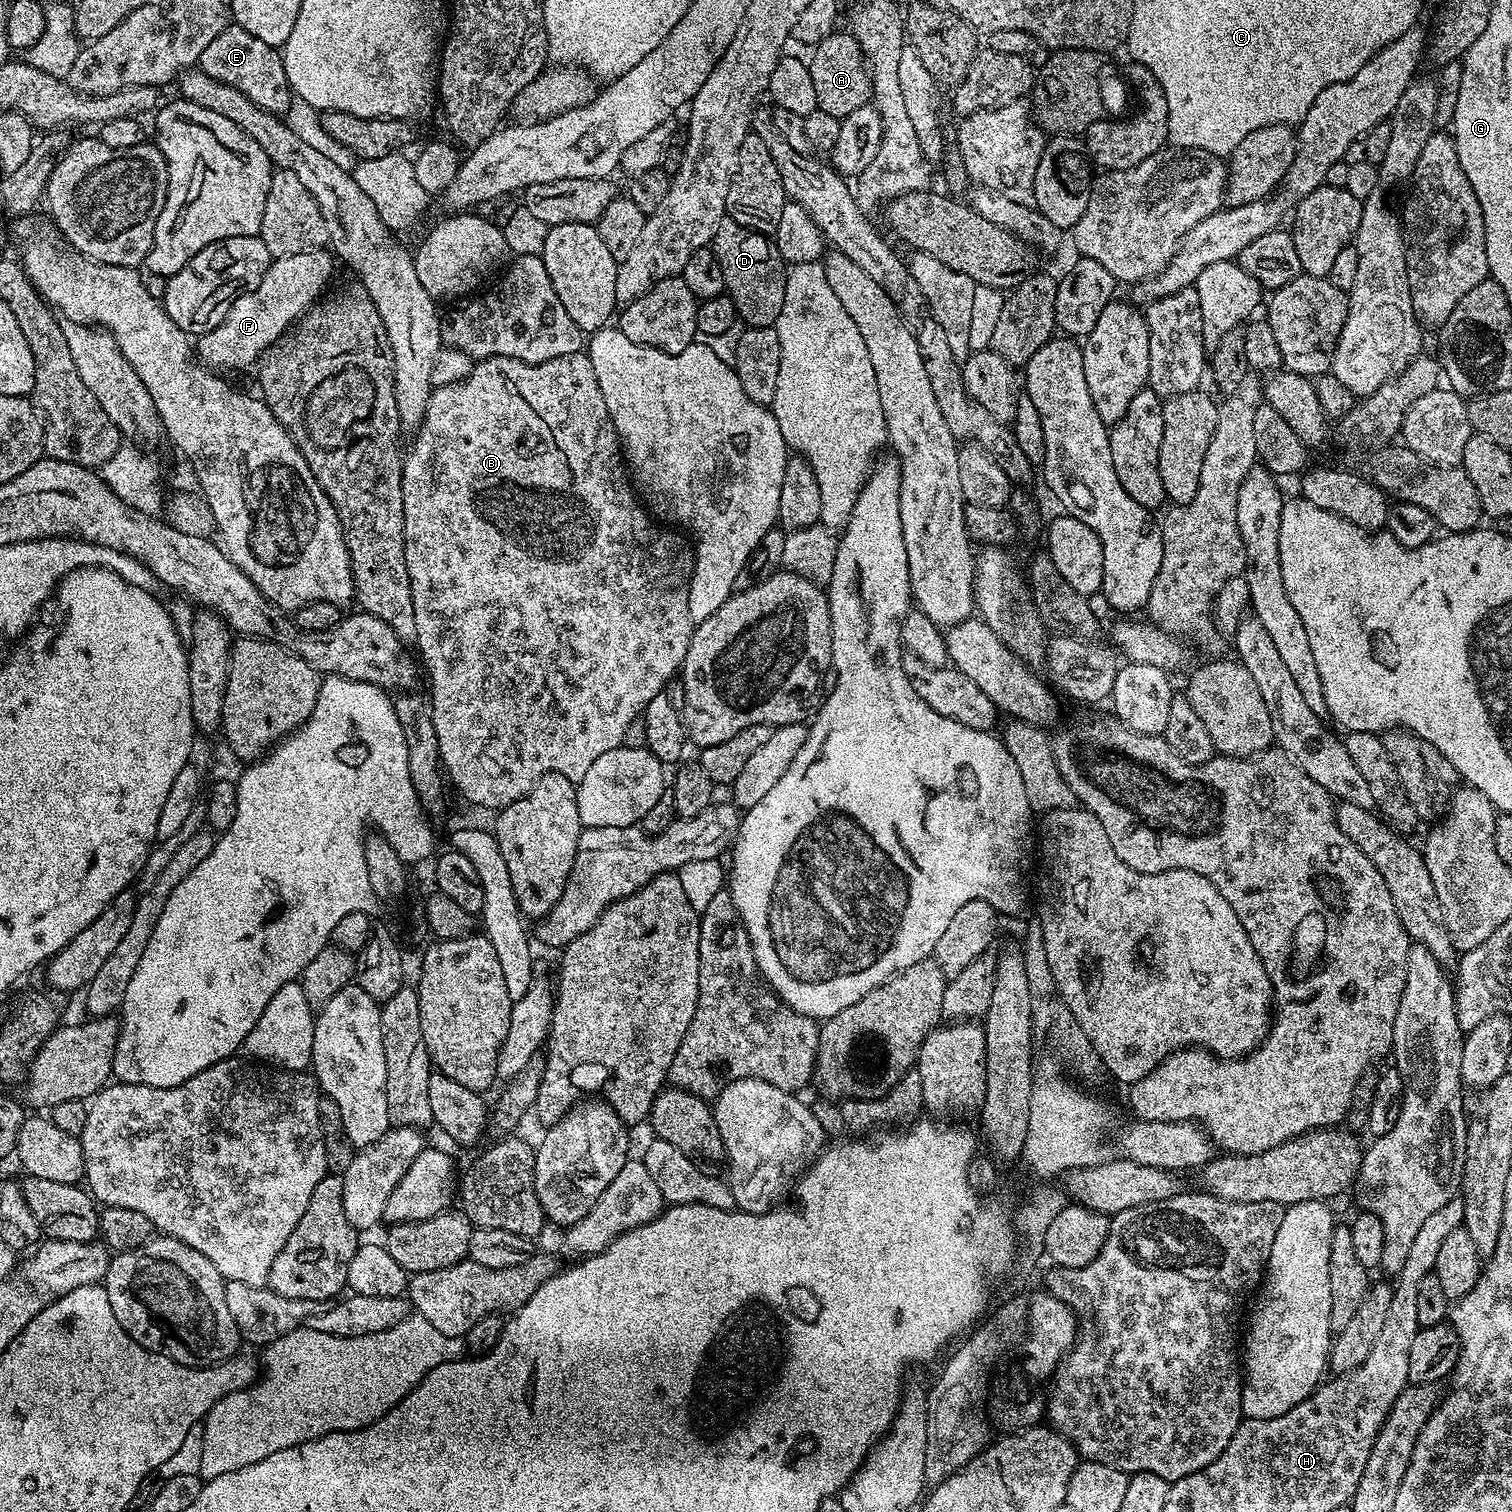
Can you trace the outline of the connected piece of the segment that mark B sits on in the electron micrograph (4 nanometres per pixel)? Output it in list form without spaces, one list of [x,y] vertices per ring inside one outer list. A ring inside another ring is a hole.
[[[587,351],[541,364],[527,364],[513,356],[491,356],[473,363],[472,372],[460,383],[433,387],[424,420],[414,436],[416,441],[409,448],[407,445],[400,470],[404,549],[414,598],[414,644],[420,647],[418,656],[423,667],[428,667],[432,683],[430,707],[438,733],[440,763],[451,787],[453,784],[470,803],[499,810],[522,798],[547,772],[566,774],[574,782],[586,778],[586,770],[597,758],[625,743],[628,727],[641,719],[650,698],[665,691],[668,679],[681,671],[694,631],[688,605],[694,548],[679,536],[679,531],[653,519],[638,499]]]

